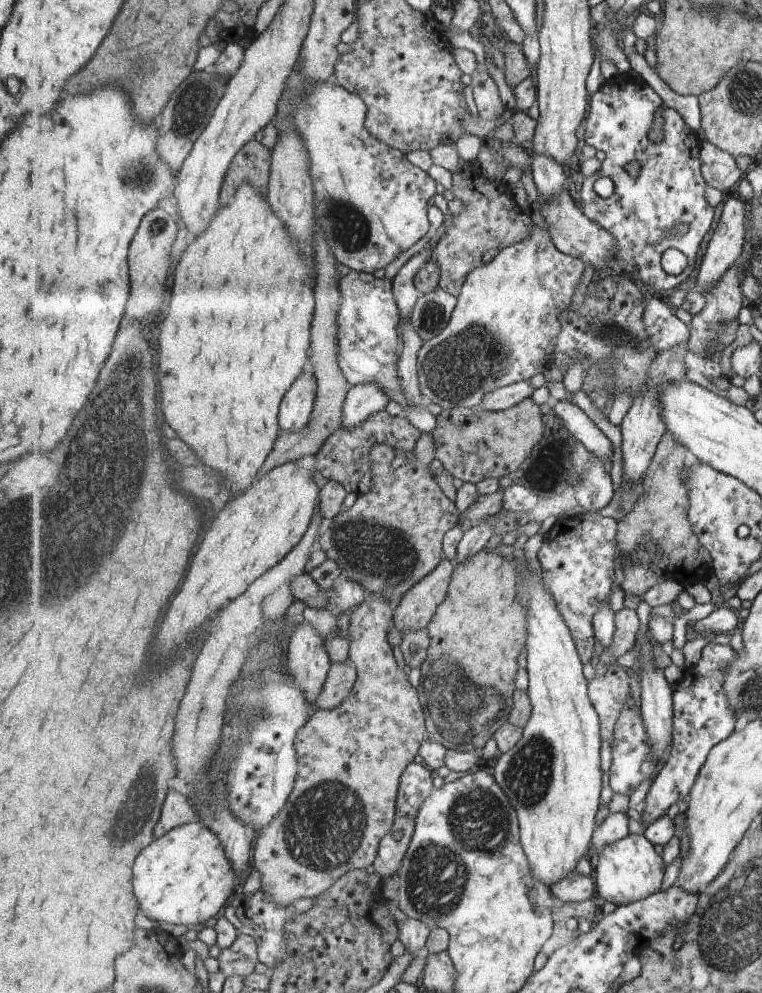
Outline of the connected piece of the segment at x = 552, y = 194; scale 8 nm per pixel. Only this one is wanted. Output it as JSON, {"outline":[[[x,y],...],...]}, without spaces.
{"outline":[[[536,154],[532,161],[532,178],[540,198],[553,200],[557,198],[567,185],[567,175],[555,158],[547,154]]]}

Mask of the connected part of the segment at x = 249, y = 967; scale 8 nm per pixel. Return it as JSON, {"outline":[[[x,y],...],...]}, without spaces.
{"outline":[[[240,933],[233,946],[220,950],[216,959],[218,970],[227,976],[253,972],[255,964],[260,961],[256,937]]]}

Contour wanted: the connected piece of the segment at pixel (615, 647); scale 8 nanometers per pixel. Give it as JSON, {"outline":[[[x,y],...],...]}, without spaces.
{"outline":[[[622,608],[616,614],[616,631],[613,644],[611,644],[609,649],[603,650],[599,660],[608,667],[618,664],[615,661],[635,646],[637,632],[639,632],[637,610]]]}

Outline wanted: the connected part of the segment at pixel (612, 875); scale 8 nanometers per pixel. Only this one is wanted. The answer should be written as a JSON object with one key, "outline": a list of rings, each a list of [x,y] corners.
{"outline":[[[631,833],[617,842],[604,845],[595,869],[596,890],[604,900],[618,907],[645,900],[661,890],[666,867],[662,854],[657,854],[654,843],[646,835]]]}

